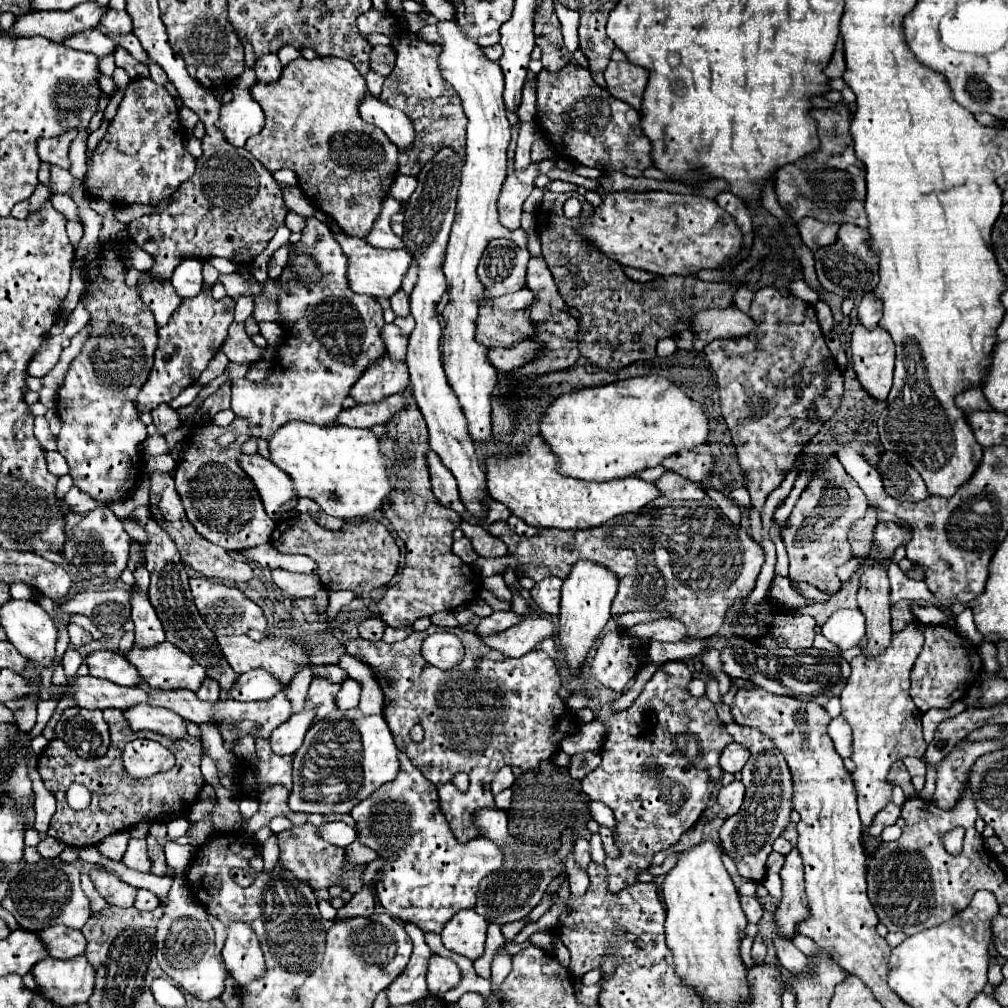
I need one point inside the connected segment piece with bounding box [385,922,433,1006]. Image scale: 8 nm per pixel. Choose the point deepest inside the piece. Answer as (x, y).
(410, 986)

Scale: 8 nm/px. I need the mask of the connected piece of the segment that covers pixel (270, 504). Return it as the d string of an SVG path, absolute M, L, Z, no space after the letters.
M241 454L237 462L245 470L245 474L249 474L249 478L253 480L267 516L277 522L281 518L279 508L289 498L295 496L293 482L283 470L277 470L277 466L271 460L265 460L259 454L253 454L253 456Z

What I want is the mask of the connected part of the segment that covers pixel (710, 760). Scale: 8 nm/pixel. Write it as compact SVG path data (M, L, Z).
M667 662L667 664L663 664L663 666L655 672L655 676L647 682L647 686L643 688L641 696L633 702L631 708L627 708L627 710L623 710L623 712L619 712L619 714L613 714L613 712L611 712L611 704L605 704L605 706L601 708L601 712L597 714L597 718L605 720L605 728L607 728L607 738L605 738L605 742L603 742L603 746L601 746L601 756L603 756L603 758L601 758L601 764L581 780L581 786L583 786L583 792L585 792L589 798L601 800L601 802L607 804L607 806L613 810L613 814L615 814L617 834L613 832L613 840L617 842L617 846L619 846L619 850L621 850L621 856L619 856L619 860L605 860L605 868L609 870L609 890L611 890L611 892L619 892L619 890L623 890L623 888L635 884L635 882L637 882L637 874L639 874L641 870L645 872L645 870L653 864L653 856L655 856L657 852L661 852L661 850L665 850L665 848L677 844L679 838L681 838L681 834L685 834L685 832L701 818L703 810L707 808L709 796L711 796L711 792L715 790L713 784L715 784L717 780L721 780L721 768L717 766L717 764L719 764L719 756L721 756L723 748L733 742L733 738L729 738L729 734L725 732L725 726L719 722L713 702L709 702L705 696L701 696L701 698L691 696L691 694L687 692L687 684L689 684L691 678L683 678L683 672L673 670L673 668L687 668L687 666L685 666L683 662Z

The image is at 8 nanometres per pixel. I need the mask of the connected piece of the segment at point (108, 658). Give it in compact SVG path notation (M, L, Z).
M97 650L85 658L85 664L89 666L91 676L105 678L119 686L137 686L141 682L137 668L117 652Z

